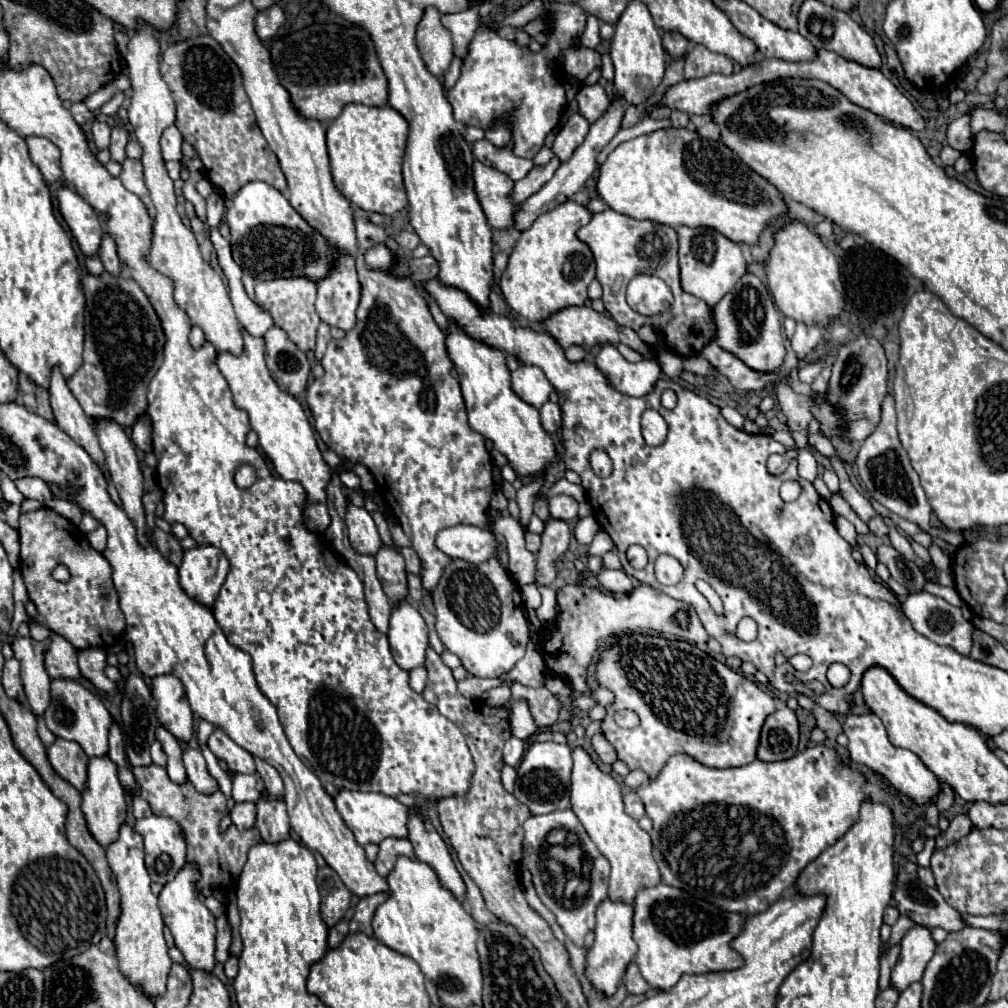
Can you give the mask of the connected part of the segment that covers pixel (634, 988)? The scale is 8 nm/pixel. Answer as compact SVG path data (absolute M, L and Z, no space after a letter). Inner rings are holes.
M632 962L626 970L626 976L624 976L624 986L628 990L628 994L644 994L650 986L648 982L640 976L640 970L636 968L636 964Z

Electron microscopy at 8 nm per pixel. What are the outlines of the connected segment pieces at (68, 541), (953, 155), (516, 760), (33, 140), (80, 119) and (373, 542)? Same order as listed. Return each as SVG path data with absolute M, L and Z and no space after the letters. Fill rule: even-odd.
M40 508L34 512L20 514L20 572L30 600L36 604L38 614L32 622L56 632L68 640L74 648L104 648L108 650L126 632L124 614L118 604L118 592L112 584L112 568L108 560L96 552L84 532L58 512L50 508ZM56 564L66 564L72 578L68 582L58 582L52 578L52 568Z
M946 144L946 146L942 148L942 152L940 152L940 160L942 160L942 164L944 164L944 166L952 166L960 156L962 156L962 152L958 152L958 150L950 148L948 144Z
M512 736L504 746L504 762L510 766L518 766L522 760L522 754L524 754L524 746L526 746L524 740Z
M28 136L26 146L30 150L32 162L40 168L40 172L42 172L42 176L44 176L44 180L48 184L52 184L52 182L62 178L60 150L50 140L40 138L40 136Z
M84 102L72 104L72 106L70 106L70 112L72 112L72 116L74 116L74 120L76 120L78 124L86 124L86 122L92 122L92 120L94 120L94 114L90 114L90 110L86 108Z
M348 504L344 522L348 528L348 540L354 548L354 552L366 554L366 556L376 556L376 552L382 548L382 540L380 540L380 534L378 534L378 528L376 528L372 516L366 510Z

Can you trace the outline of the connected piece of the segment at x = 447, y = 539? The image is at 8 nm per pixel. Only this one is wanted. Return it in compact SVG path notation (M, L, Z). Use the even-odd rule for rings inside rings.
M452 526L438 532L436 546L450 558L462 558L480 564L498 556L500 542L490 528Z

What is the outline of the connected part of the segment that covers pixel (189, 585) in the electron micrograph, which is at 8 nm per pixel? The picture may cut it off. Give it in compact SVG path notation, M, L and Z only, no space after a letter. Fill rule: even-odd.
M196 546L184 554L178 574L182 590L192 600L212 610L224 576L228 574L228 560L214 546Z

